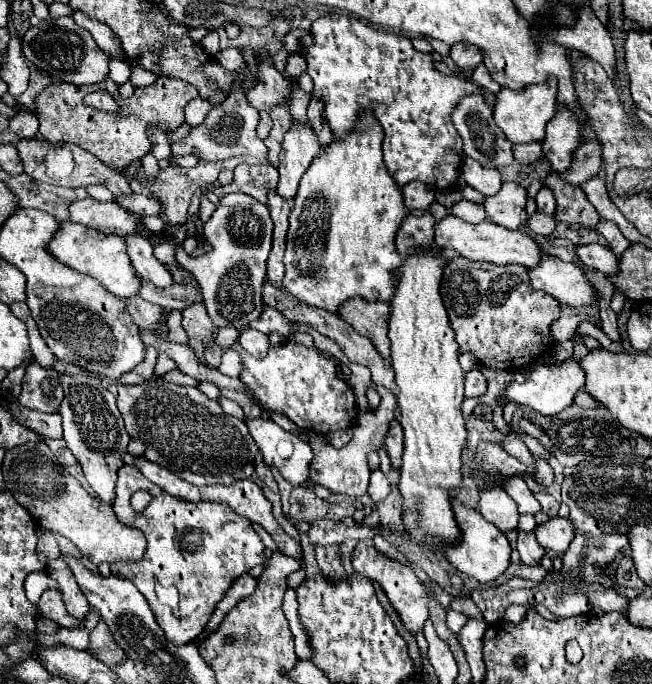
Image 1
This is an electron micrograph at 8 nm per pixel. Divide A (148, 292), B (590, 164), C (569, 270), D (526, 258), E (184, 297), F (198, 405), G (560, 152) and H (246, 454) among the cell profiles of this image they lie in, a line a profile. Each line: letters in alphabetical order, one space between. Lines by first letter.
A E
B
C
D
F H
G

